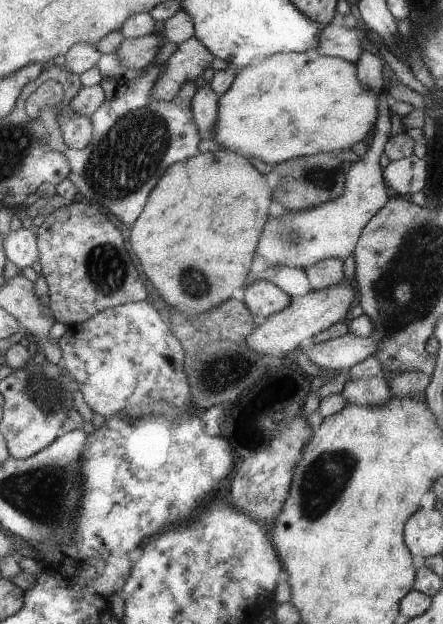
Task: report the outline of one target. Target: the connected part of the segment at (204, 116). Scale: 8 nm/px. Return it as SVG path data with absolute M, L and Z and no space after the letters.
M206 84L198 87L197 93L193 94L193 120L202 138L212 138L216 126L216 114L218 114L218 97Z

